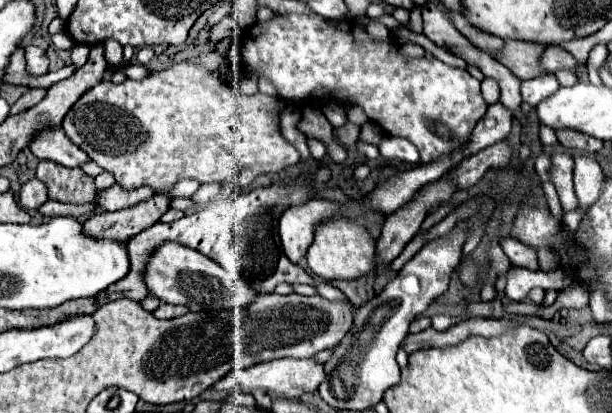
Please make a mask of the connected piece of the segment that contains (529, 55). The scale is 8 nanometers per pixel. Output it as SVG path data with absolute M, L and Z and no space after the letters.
M505 40L505 46L501 48L501 54L497 54L497 60L507 66L519 80L537 78L543 74L539 70L539 56L545 50L545 46L525 40Z

